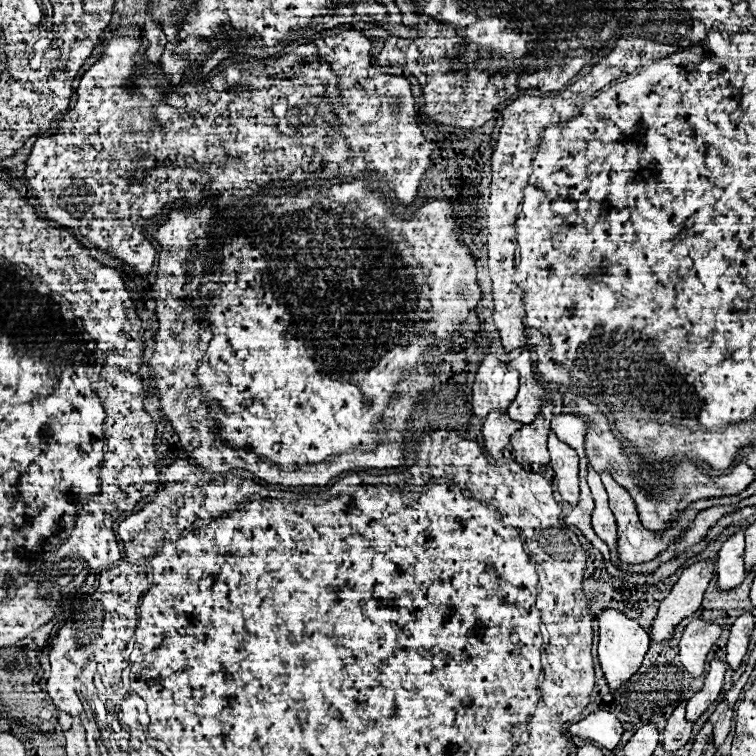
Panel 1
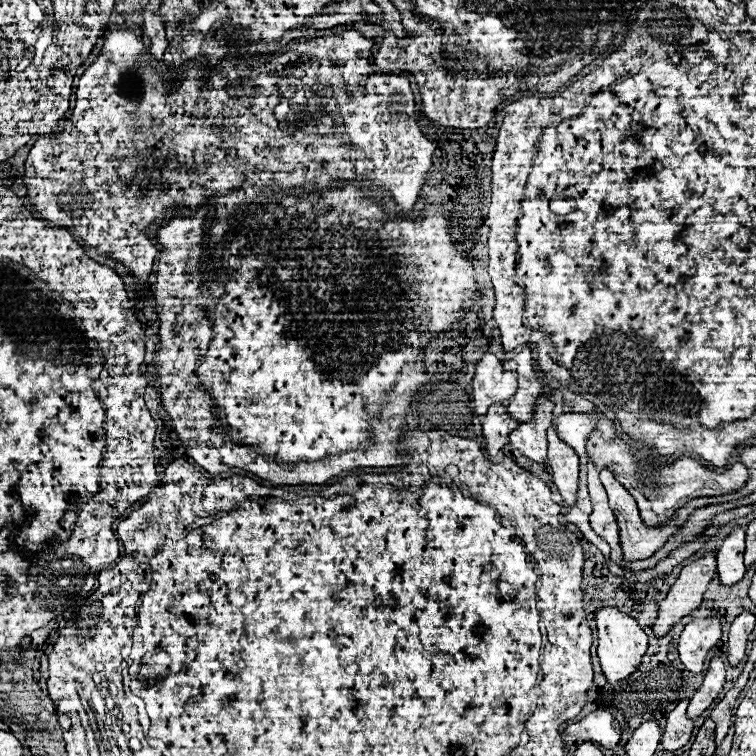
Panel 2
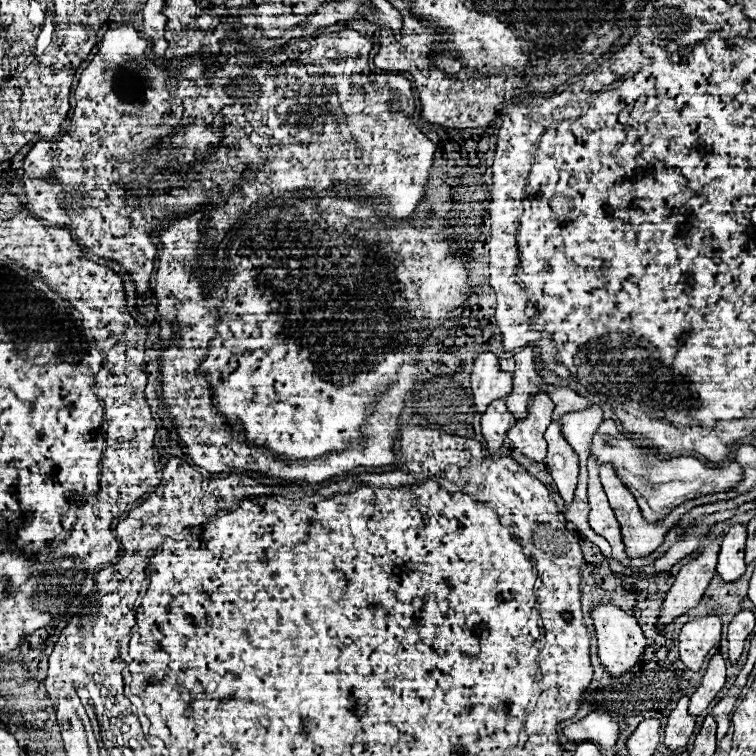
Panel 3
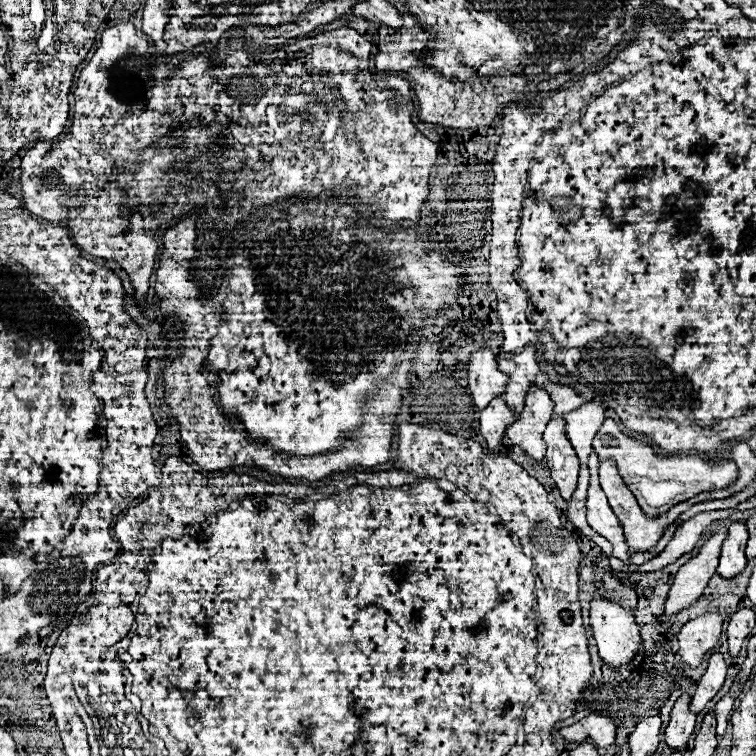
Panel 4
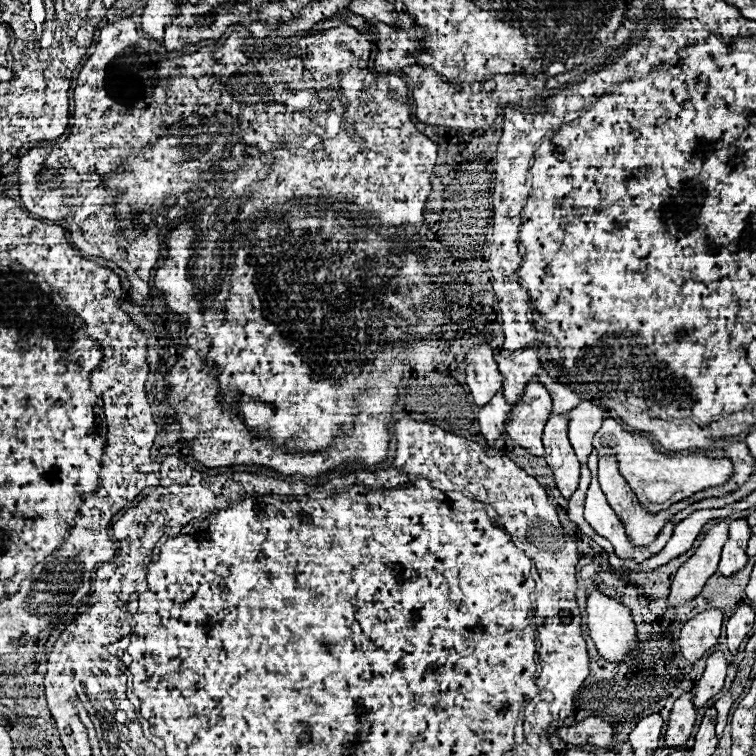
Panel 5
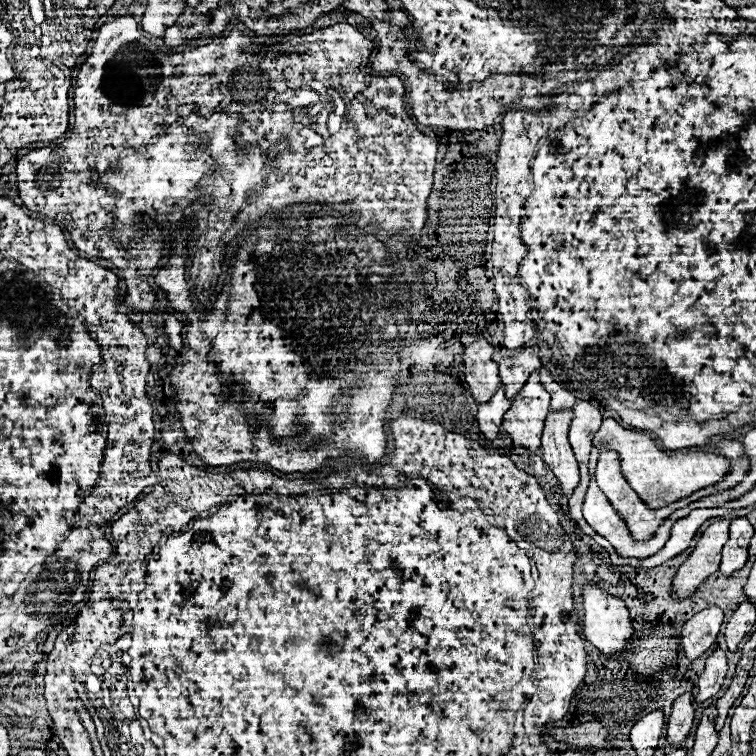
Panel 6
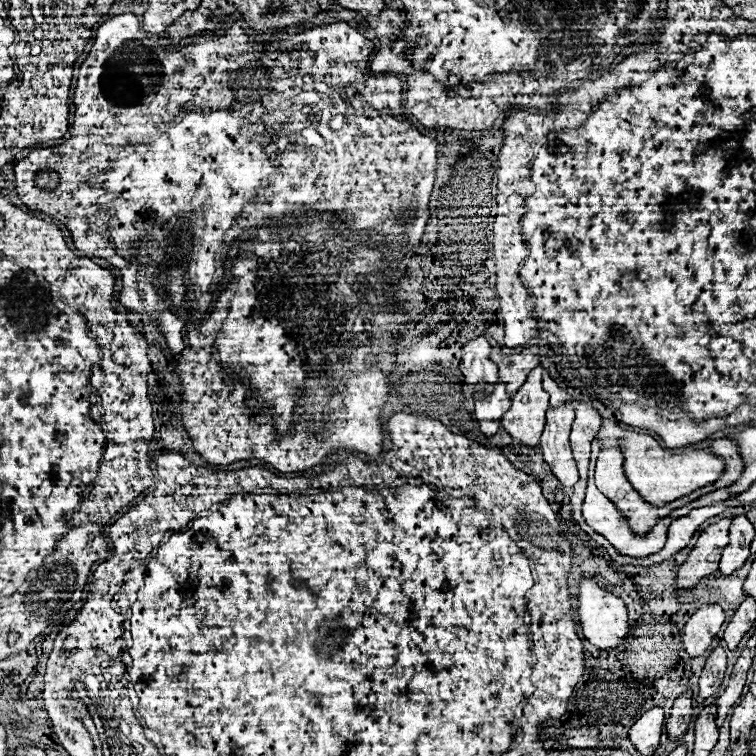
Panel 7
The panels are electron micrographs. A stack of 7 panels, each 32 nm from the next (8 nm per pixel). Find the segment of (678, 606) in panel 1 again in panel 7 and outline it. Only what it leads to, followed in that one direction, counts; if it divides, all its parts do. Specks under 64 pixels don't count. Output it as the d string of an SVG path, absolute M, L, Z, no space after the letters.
M722 518L716 524L710 524L700 536L696 546L692 548L688 560L680 566L678 572L678 588L688 590L698 584L700 578L710 576L718 570L722 548L728 544L728 528L732 518Z

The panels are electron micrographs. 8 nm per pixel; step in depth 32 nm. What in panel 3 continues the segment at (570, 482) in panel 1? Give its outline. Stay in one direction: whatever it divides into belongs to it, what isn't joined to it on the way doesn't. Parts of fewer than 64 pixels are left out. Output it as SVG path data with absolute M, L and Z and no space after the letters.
M558 420L550 422L550 426L544 432L544 438L548 442L548 454L544 462L552 472L560 496L570 504L578 482L578 456L562 436L562 426Z

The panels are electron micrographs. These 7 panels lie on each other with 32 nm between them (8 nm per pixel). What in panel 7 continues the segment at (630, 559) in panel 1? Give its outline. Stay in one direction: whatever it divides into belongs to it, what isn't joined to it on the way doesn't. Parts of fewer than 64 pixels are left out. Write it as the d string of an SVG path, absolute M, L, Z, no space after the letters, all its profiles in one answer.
M610 446L610 448L602 448L598 454L598 462L596 462L596 472L594 472L594 482L598 486L598 490L608 496L620 510L622 514L630 520L630 528L634 528L636 532L648 532L658 520L660 516L668 516L674 508L680 508L678 504L664 504L664 506L652 506L648 504L636 490L634 486L628 482L626 474L624 474L624 452L620 446Z

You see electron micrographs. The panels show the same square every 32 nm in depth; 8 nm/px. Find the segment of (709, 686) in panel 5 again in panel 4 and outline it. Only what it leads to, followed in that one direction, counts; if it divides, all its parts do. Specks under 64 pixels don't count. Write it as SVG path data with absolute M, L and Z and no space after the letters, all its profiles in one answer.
M716 652L708 658L708 668L696 686L696 692L692 696L692 712L698 714L700 710L706 708L706 704L722 688L724 678L726 678L726 662L724 662L724 656Z

